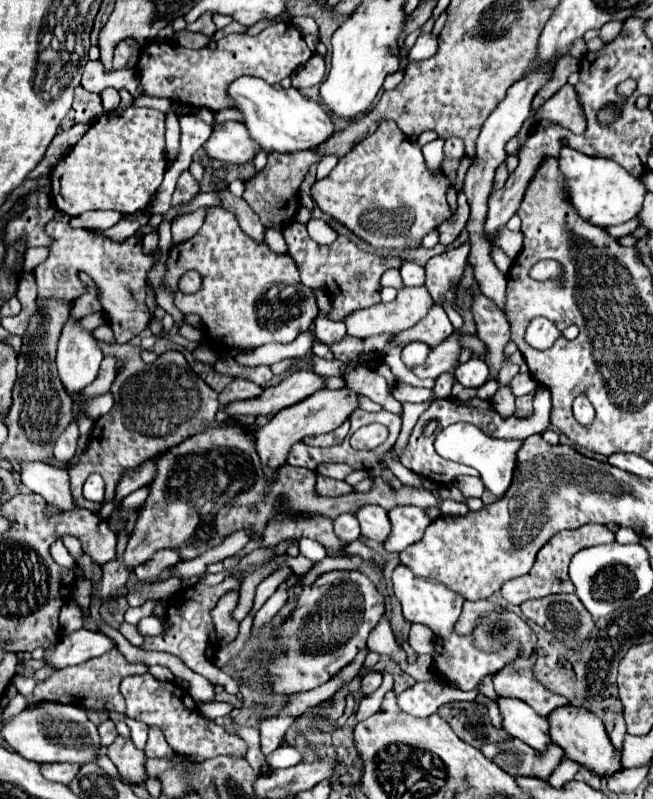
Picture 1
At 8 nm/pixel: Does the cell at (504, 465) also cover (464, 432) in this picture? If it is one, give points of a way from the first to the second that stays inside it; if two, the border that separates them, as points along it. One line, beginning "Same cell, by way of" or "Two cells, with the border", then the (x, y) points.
Same cell, by way of (476, 456)

